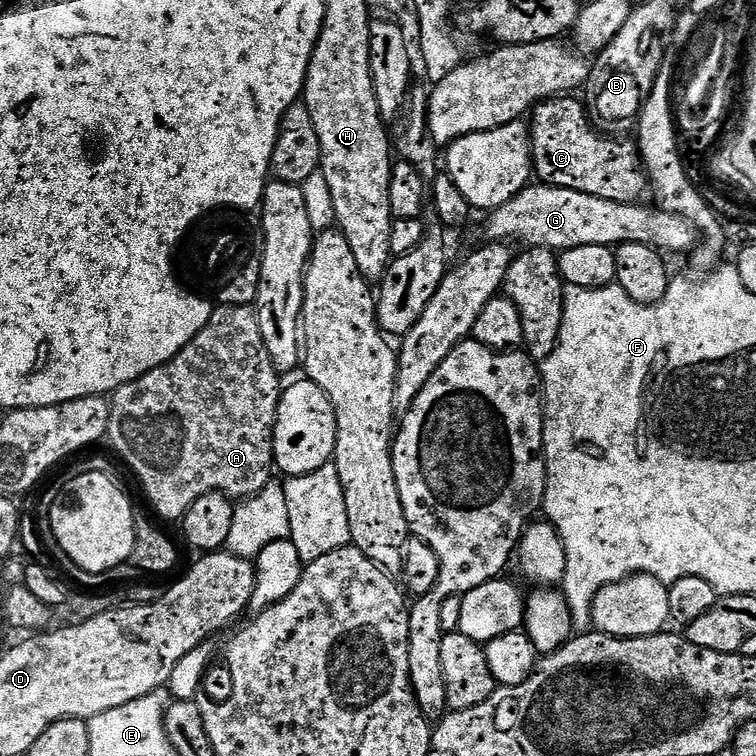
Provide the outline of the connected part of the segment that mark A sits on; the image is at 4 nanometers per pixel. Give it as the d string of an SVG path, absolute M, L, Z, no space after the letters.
M220 306L213 311L210 322L206 322L206 326L190 341L178 355L175 356L170 362L166 362L162 366L158 366L154 370L150 370L146 374L142 374L134 382L129 384L124 384L121 388L116 389L115 392L111 393L110 396L110 418L108 419L108 434L106 437L107 443L112 443L112 448L125 460L126 463L132 467L132 472L134 475L140 479L140 484L144 487L144 492L148 495L148 500L152 503L152 508L160 516L165 516L168 520L179 521L187 512L190 510L190 506L194 506L194 502L198 502L198 498L202 498L206 494L211 492L222 492L225 496L229 498L247 498L254 495L256 492L261 492L261 490L266 487L270 481L273 479L272 472L274 473L274 461L272 458L272 439L274 438L274 426L276 425L276 415L278 414L278 402L280 401L280 393L282 391L282 380L281 373L276 371L276 368L272 365L272 359L270 354L266 350L266 342L262 338L262 330L260 329L260 319L256 316L256 308L252 306L234 306L233 308L227 306Z

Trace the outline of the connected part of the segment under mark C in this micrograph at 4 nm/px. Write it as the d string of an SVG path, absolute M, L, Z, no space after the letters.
M564 94L559 98L543 100L531 109L530 139L535 179L552 188L594 194L594 198L606 198L606 202L635 204L643 201L650 181L635 139L628 138L619 144L615 135L597 130L587 107L579 99L572 99L576 98Z

